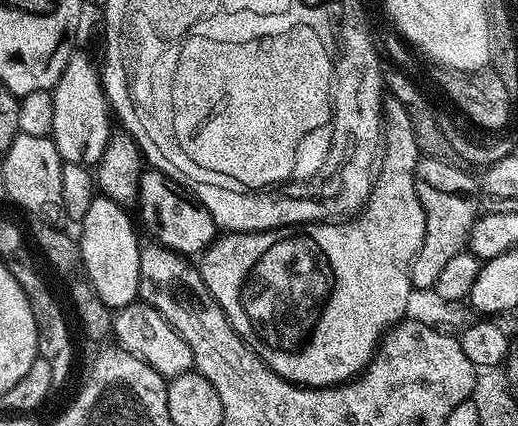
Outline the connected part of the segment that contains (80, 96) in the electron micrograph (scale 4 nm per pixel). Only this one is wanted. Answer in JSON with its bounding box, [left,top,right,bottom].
[50,51,110,166]

